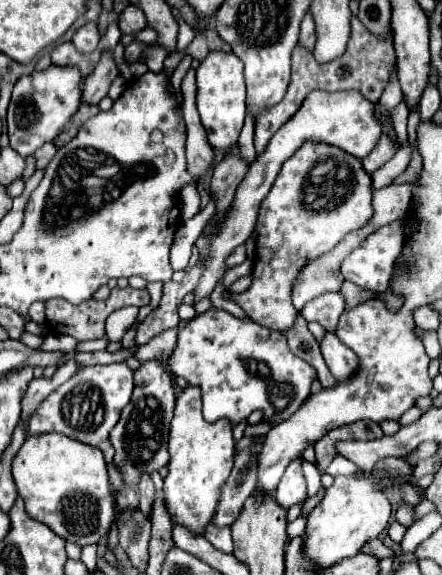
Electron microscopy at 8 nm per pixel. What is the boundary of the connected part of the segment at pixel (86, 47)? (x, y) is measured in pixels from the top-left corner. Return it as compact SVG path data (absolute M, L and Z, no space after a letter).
M88 22L82 28L76 30L76 34L72 36L72 44L82 52L82 54L90 54L98 48L100 42L100 34L96 28L96 22Z

